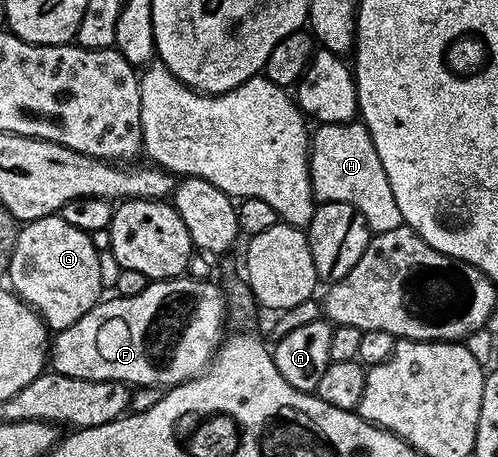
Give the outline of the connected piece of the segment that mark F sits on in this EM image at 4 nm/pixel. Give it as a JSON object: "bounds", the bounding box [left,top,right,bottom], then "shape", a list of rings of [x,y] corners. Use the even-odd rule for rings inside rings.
{"bounds":[50,274,226,390],"shape":[[[187,274],[176,276],[173,280],[153,280],[145,283],[143,290],[133,296],[113,295],[113,300],[108,298],[101,299],[100,303],[95,304],[93,308],[86,314],[82,314],[82,318],[78,318],[78,322],[74,322],[74,326],[66,326],[61,332],[55,333],[50,340],[50,368],[51,371],[69,376],[70,378],[82,378],[83,380],[117,380],[129,386],[140,388],[160,388],[156,390],[167,390],[175,388],[178,384],[184,384],[188,380],[200,375],[212,360],[212,355],[216,353],[216,349],[220,347],[222,333],[224,328],[224,316],[226,320],[226,297],[221,287],[212,284],[211,279],[192,280]]]}

